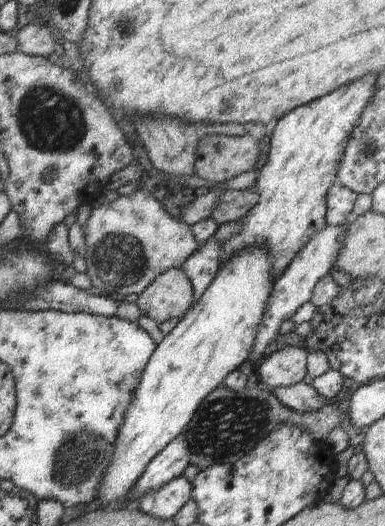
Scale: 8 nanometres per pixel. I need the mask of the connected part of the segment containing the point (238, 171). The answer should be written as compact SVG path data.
M202 134L196 146L195 174L216 186L255 169L258 154L258 141L250 134Z

